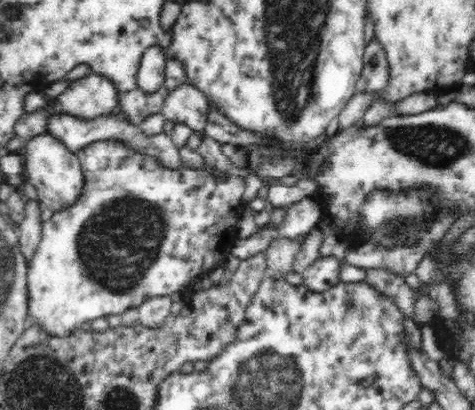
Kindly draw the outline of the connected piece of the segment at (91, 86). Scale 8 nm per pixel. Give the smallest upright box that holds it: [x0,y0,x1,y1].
[56,72,119,120]

